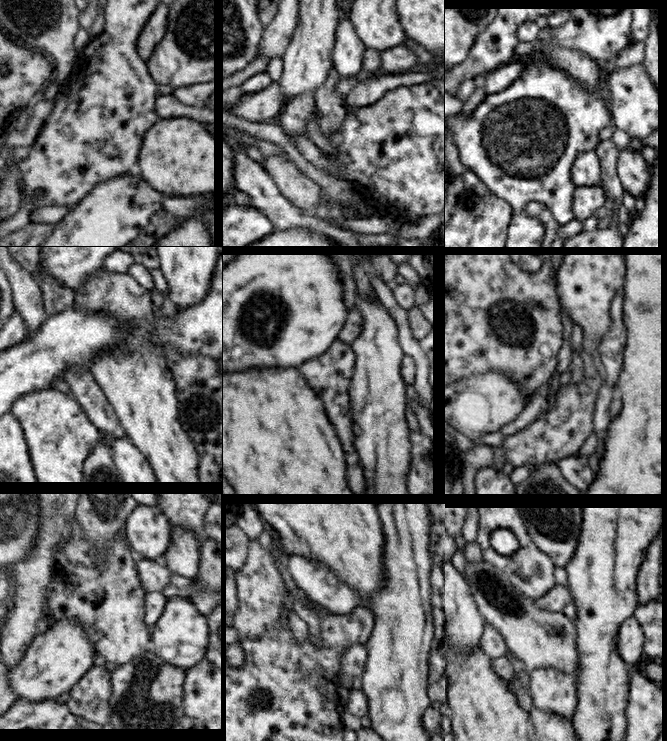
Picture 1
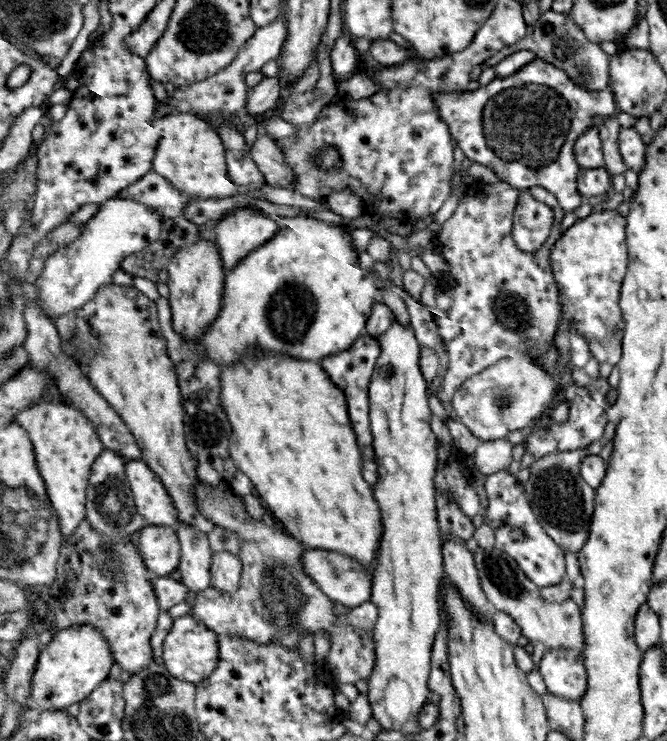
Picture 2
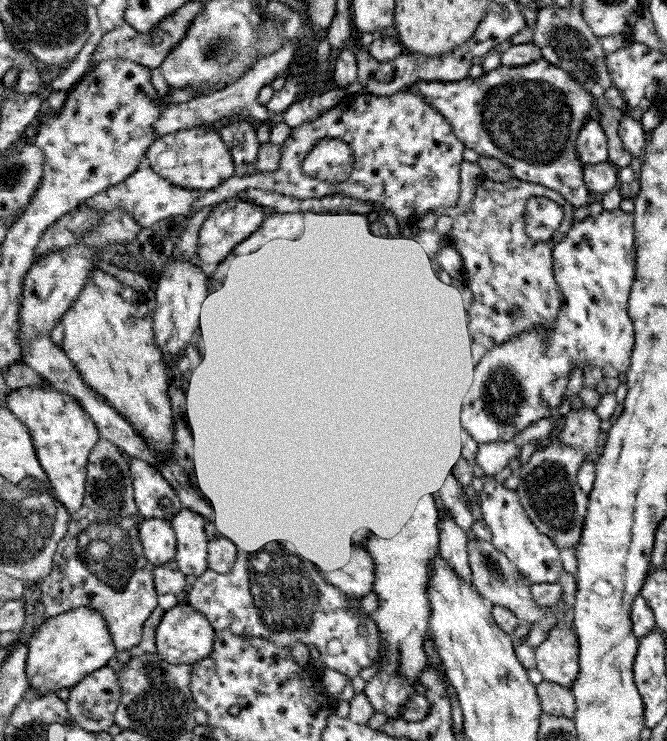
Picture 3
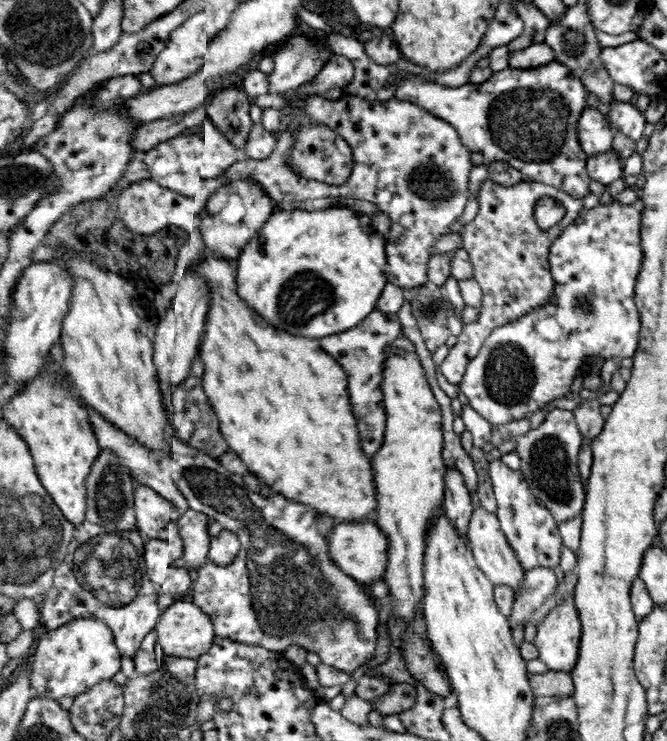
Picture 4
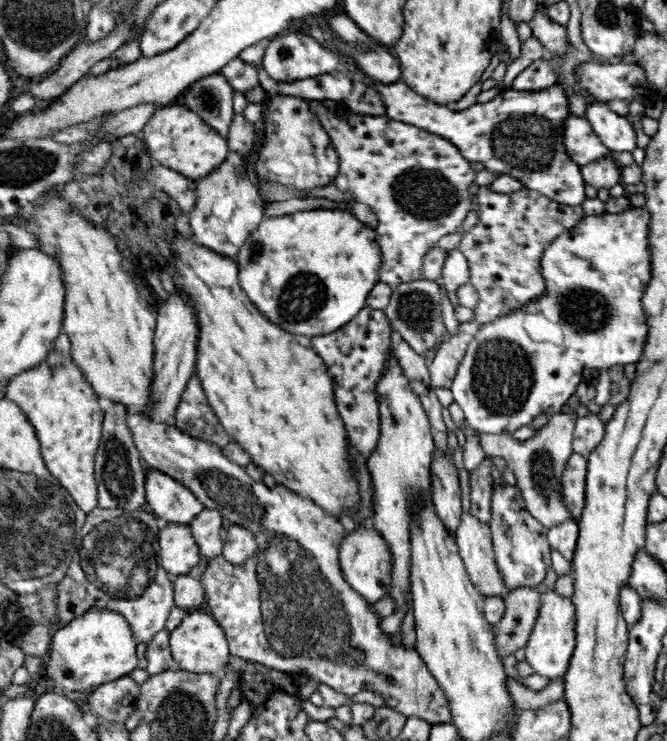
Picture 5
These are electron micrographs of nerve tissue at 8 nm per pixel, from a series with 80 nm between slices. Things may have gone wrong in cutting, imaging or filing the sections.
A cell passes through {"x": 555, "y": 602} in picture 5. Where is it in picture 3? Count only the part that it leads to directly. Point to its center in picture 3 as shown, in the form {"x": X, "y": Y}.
{"x": 558, "y": 657}

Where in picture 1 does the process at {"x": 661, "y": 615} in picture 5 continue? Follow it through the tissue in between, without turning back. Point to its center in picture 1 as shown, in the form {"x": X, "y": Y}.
{"x": 648, "y": 711}

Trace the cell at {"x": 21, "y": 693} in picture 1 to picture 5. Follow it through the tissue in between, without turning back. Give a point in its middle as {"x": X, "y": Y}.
{"x": 99, "y": 647}

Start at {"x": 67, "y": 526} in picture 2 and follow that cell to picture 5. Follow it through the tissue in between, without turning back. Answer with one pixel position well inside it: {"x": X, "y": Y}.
{"x": 62, "y": 404}

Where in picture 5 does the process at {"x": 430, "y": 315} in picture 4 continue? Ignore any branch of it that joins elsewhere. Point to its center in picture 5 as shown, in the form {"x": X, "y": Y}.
{"x": 416, "y": 309}

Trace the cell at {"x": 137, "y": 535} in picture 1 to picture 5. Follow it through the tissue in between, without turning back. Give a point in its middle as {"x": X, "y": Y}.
{"x": 181, "y": 555}

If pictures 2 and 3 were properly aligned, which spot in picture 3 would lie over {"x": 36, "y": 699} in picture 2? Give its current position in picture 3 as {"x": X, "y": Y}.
{"x": 27, "y": 690}

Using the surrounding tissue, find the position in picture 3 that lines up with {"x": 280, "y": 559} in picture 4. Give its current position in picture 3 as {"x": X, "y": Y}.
{"x": 279, "y": 563}

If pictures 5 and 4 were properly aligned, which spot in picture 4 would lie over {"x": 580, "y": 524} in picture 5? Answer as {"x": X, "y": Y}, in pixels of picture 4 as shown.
{"x": 587, "y": 513}

